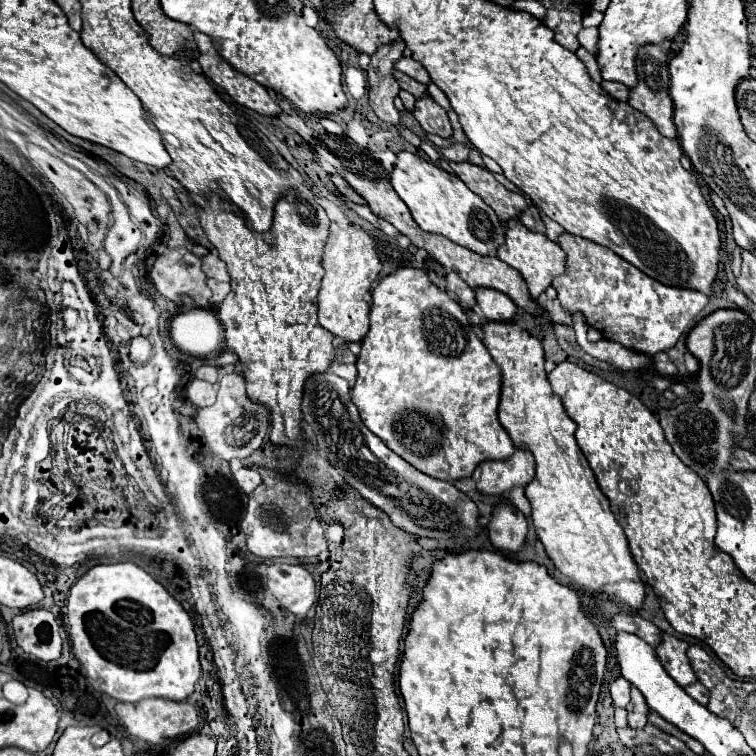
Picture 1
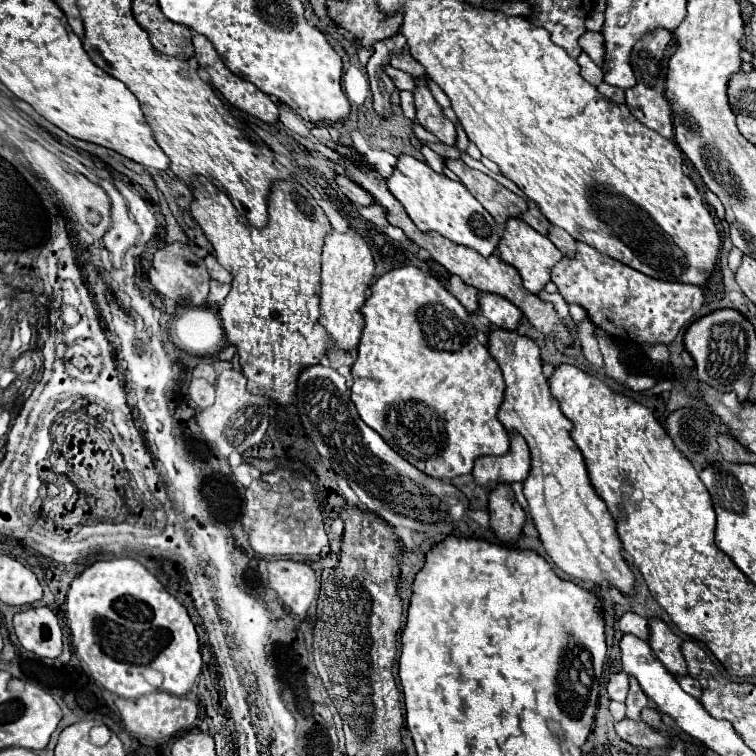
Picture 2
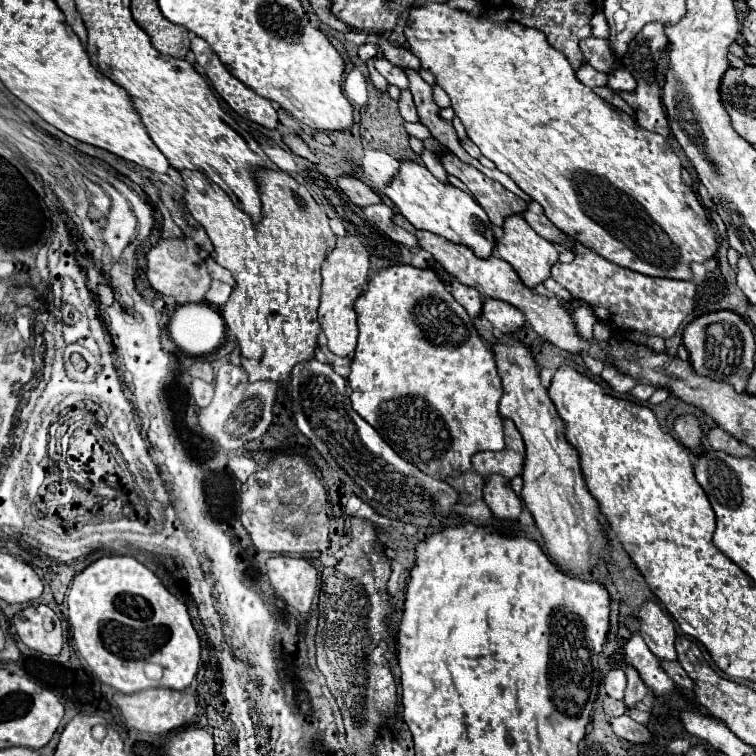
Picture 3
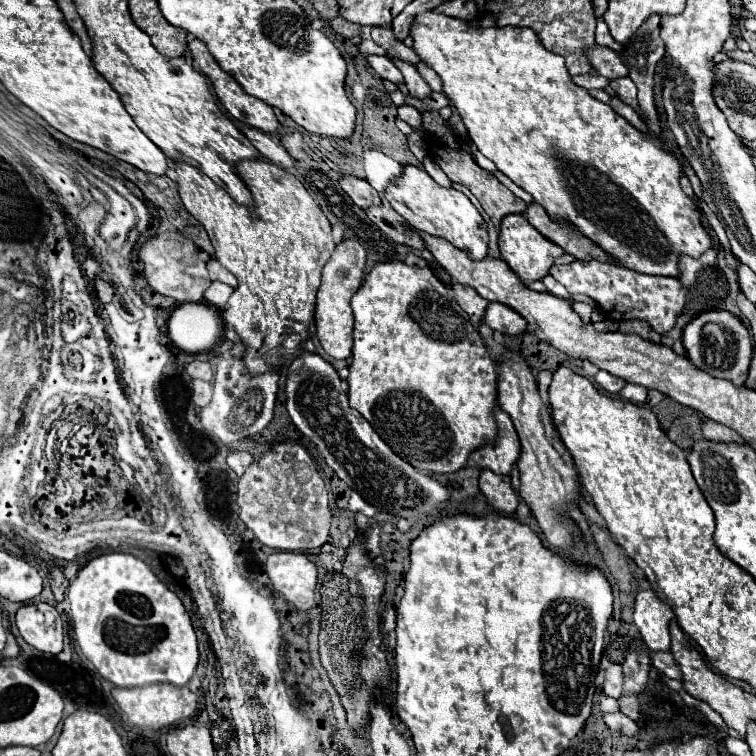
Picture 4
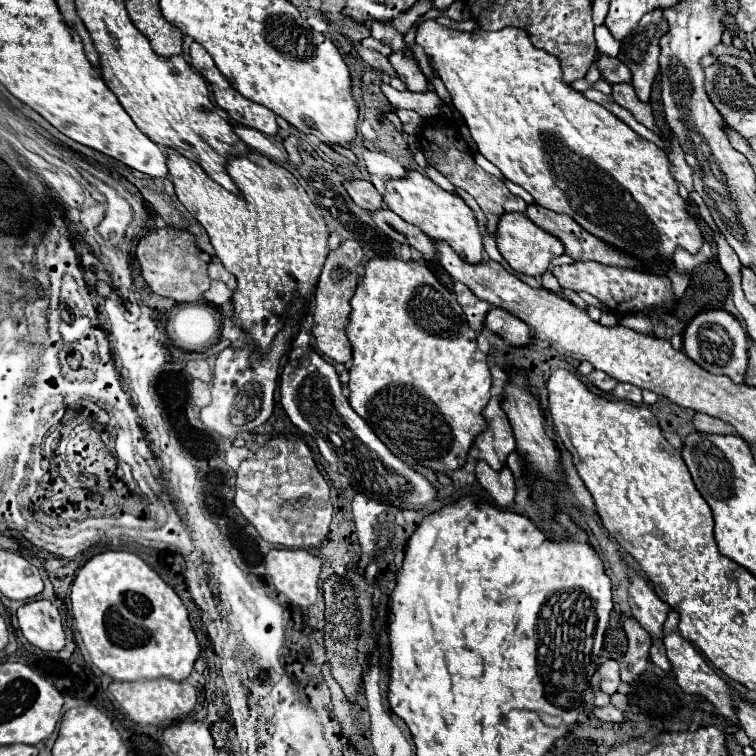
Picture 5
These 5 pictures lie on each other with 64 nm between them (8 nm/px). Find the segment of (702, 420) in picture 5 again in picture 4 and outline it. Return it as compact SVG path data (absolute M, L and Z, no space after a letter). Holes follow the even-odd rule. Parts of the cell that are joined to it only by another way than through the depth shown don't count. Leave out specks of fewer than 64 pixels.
M706 420L702 424L702 432L704 432L704 438L710 440L710 442L722 442L722 444L744 444L744 440L740 436L736 436L734 430L718 424L718 422L712 422L712 420Z

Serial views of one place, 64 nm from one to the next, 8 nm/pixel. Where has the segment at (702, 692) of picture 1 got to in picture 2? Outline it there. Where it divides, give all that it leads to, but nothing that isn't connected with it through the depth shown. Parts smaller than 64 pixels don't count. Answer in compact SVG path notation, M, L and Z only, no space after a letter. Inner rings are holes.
M682 676L682 678L678 678L678 684L682 686L682 690L684 690L686 694L694 696L696 700L700 700L700 696L702 696L702 686L700 686L698 680L694 680L692 676Z

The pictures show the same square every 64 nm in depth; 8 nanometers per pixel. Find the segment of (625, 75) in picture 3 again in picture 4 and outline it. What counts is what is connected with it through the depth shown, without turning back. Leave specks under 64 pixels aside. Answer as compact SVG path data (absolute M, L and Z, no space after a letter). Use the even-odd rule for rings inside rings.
M628 76L610 80L610 86L612 86L612 90L620 96L620 100L624 100L626 104L630 104L634 110L638 108L638 106L636 106L636 84L634 84Z

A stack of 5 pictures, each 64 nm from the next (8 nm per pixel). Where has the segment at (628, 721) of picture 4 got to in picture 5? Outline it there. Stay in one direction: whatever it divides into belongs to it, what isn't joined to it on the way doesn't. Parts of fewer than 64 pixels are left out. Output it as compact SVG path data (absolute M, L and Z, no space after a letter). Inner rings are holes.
M614 706L594 708L594 714L596 714L602 722L610 722L610 724L622 724L622 722L626 722L624 714L622 714L618 708L614 708Z

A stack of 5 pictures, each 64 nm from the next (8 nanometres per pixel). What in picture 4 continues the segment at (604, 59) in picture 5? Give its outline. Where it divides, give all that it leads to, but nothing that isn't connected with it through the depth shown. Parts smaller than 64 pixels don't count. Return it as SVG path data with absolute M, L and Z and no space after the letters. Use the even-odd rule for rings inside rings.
M594 44L594 46L586 48L584 54L588 56L592 68L594 68L598 74L606 76L608 80L620 78L620 76L626 76L626 74L628 74L628 70L626 70L626 66L622 64L620 56L618 56L614 50L610 50L608 46Z

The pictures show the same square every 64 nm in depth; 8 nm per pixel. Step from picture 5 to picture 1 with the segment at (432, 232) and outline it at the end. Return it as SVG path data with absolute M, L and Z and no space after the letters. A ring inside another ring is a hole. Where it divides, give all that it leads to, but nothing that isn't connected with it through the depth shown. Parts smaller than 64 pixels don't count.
M398 152L390 182L424 232L442 234L452 242L486 256L496 256L496 248L504 244L506 228L496 216L496 212L488 204L484 204L484 200L474 194L456 174L442 170L440 166L424 160L418 154Z

